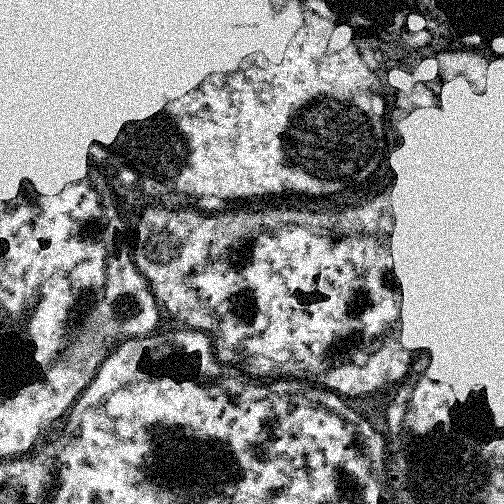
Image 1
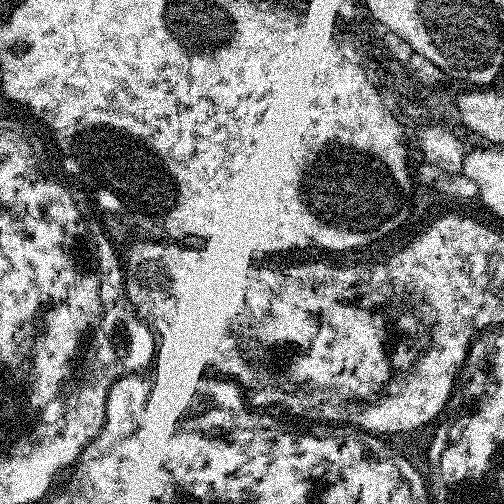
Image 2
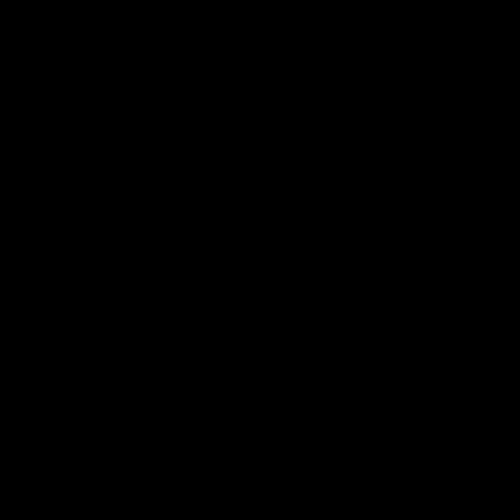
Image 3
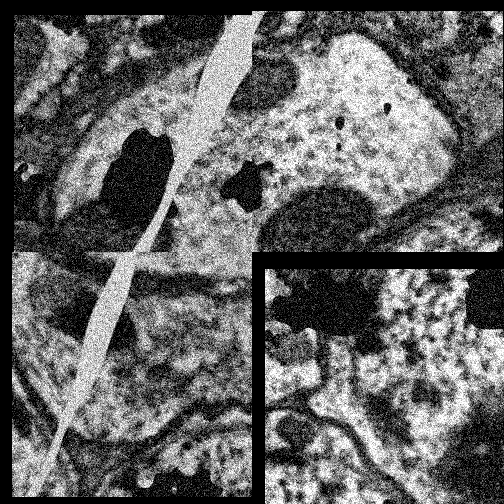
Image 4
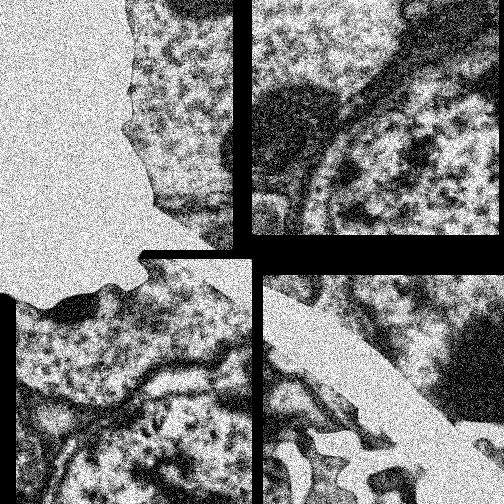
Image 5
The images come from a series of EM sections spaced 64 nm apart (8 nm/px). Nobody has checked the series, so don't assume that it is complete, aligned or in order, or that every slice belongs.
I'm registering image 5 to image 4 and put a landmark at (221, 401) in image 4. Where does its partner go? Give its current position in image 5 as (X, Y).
(183, 366)

